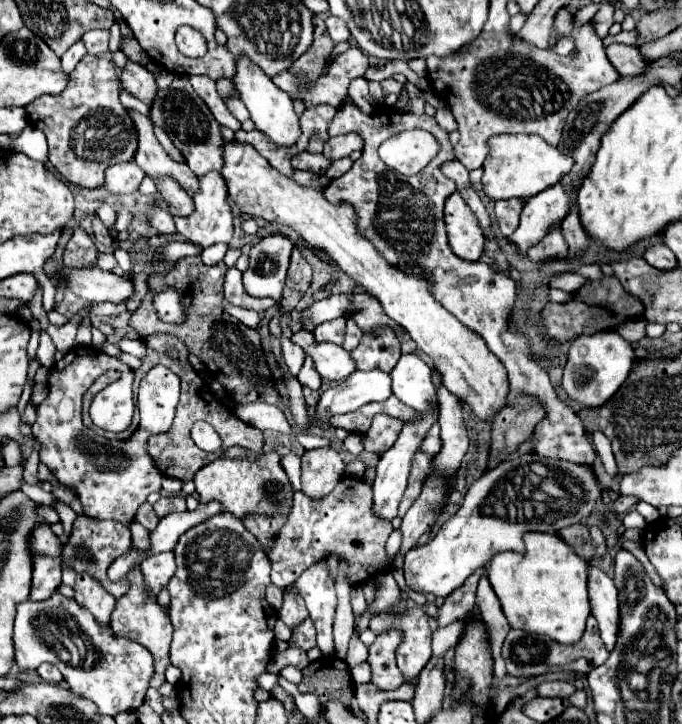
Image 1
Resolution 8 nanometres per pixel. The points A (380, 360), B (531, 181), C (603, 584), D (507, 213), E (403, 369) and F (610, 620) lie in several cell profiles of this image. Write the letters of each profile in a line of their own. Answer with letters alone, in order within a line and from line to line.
A
B
C F
D
E

